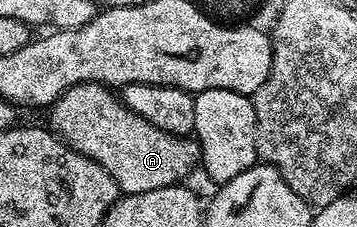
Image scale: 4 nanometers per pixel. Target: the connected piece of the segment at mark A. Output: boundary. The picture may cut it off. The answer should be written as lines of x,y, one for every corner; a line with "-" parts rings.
92,81
81,83
77,87
69,87
69,91
65,91
56,99
54,105
50,106
50,128
58,133
59,138
69,147
73,147
81,155
101,163
101,167
105,167
105,171
109,171
109,175
113,175
120,194
157,191
157,187
177,185
187,179
183,177
189,176
191,168
194,165
196,168
197,162
200,160
199,143
194,136
178,137
169,131
161,131
157,127
153,127
153,123
141,119
141,115
137,115
129,108
122,96
115,94
114,97
111,93
114,92
108,86
98,85

